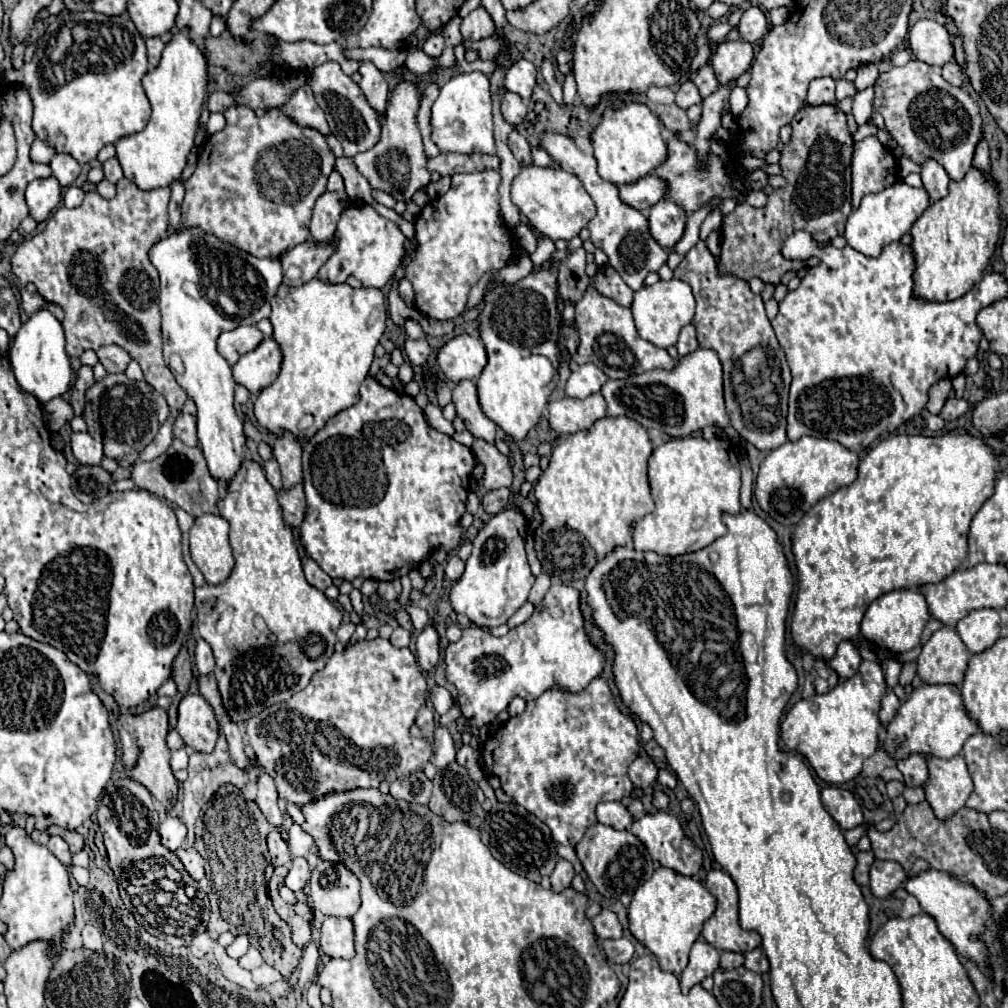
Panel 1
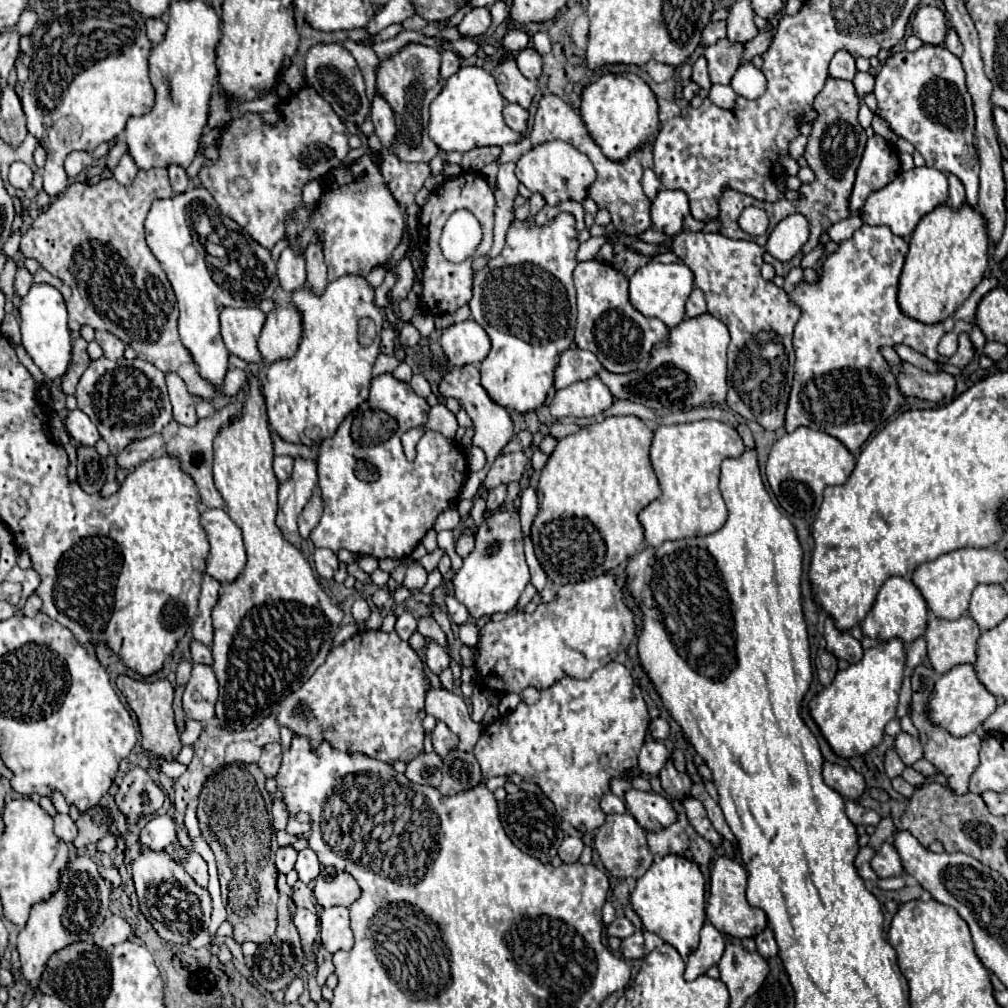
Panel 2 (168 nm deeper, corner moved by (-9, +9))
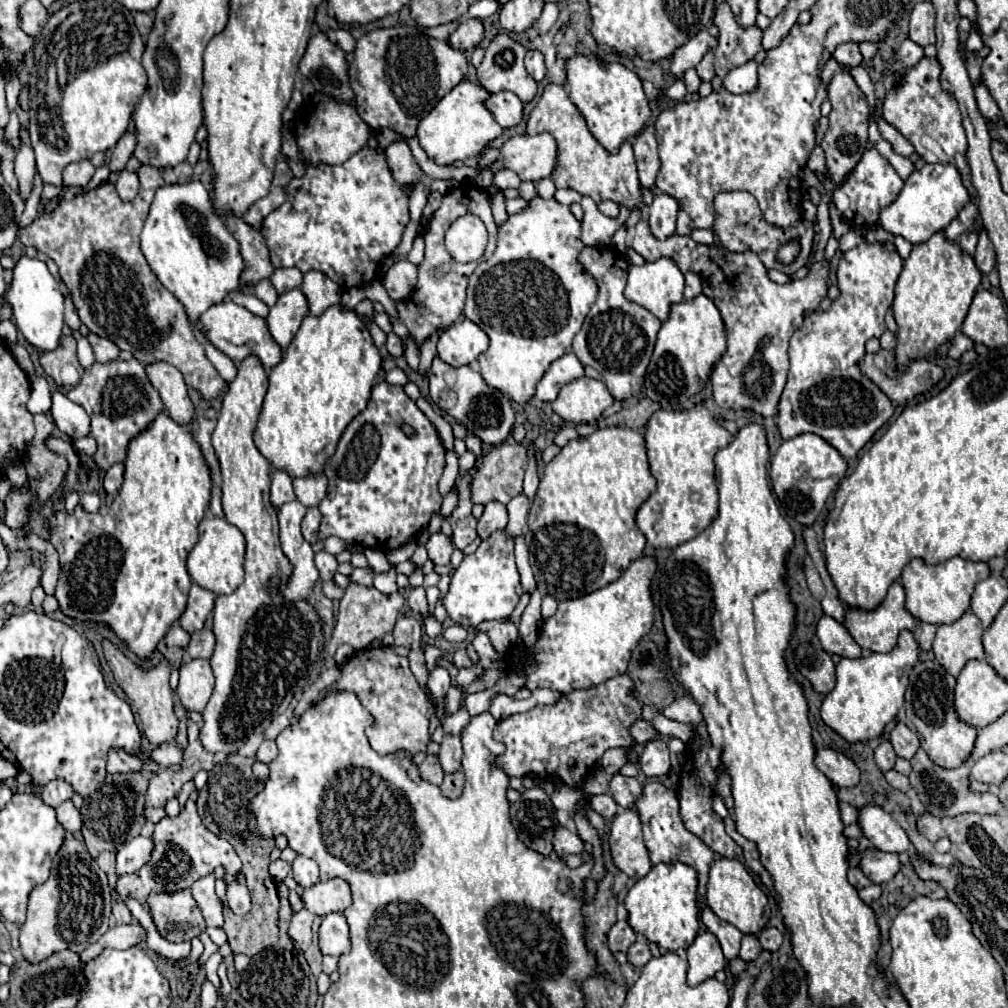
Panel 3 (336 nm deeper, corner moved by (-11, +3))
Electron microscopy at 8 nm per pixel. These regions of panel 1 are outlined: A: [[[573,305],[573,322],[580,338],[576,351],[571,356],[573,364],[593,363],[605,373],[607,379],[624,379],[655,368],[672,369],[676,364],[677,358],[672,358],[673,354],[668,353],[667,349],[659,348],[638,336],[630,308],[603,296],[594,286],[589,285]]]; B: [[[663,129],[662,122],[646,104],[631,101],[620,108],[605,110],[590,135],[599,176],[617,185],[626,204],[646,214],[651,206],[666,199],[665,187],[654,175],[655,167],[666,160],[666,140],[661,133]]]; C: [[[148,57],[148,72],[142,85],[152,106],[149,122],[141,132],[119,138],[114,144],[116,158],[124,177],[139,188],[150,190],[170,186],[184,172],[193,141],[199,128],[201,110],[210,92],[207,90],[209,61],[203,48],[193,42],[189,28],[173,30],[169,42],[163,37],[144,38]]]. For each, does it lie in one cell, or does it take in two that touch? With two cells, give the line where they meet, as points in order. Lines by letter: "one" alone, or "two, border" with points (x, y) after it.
A: one
B: two, border (653, 172), (645, 173), (636, 180), (622, 183), (618, 187)
C: two, border (166, 42), (157, 63), (148, 69)

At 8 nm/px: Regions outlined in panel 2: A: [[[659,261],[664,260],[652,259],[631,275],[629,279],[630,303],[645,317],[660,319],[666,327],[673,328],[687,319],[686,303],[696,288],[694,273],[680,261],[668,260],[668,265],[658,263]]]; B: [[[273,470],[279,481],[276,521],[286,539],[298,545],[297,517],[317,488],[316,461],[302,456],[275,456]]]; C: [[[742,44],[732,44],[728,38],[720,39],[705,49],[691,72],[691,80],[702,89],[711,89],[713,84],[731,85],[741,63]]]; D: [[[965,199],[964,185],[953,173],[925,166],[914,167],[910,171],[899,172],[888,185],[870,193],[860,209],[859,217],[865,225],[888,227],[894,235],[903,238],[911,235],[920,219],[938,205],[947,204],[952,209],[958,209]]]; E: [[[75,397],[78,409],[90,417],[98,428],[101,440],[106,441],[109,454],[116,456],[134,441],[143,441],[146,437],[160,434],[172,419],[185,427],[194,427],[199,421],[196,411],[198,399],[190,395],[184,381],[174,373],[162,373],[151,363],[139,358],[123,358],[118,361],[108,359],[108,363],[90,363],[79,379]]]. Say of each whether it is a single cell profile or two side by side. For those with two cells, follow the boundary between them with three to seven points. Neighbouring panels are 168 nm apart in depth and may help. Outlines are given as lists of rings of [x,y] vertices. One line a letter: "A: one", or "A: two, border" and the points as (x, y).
A: one
B: two, border (294, 458), (289, 476), (279, 484)
C: two, border (703, 55), (709, 79), (713, 83)
D: two, border (945, 172), (947, 180), (946, 203)
E: two, border (165, 374), (165, 385), (173, 418)

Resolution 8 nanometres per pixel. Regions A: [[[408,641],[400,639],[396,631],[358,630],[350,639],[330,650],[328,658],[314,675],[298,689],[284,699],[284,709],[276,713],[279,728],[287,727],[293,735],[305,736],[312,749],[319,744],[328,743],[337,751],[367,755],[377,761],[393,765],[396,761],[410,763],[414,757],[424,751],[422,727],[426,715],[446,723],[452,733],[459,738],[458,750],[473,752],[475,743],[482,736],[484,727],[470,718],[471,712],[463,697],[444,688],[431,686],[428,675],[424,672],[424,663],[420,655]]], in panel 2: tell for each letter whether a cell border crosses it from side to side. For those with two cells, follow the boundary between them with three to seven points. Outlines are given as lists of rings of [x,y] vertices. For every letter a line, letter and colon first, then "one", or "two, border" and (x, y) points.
A: two, border (431, 686), (425, 695), (424, 710), (427, 714)

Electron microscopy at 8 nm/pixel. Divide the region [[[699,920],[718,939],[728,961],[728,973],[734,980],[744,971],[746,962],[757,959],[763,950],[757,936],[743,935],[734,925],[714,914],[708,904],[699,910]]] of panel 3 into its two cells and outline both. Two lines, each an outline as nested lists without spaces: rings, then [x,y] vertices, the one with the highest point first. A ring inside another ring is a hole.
[[[705,904],[699,910],[699,920],[718,939],[722,952],[728,961],[728,973],[735,980],[737,975],[744,971],[746,967],[746,962],[739,956],[742,932],[738,931],[734,925],[720,919],[720,917],[712,912],[708,904]]]
[[[743,935],[741,939],[741,950],[739,951],[739,956],[744,960],[744,962],[752,961],[757,959],[762,952],[762,947],[760,941],[758,941],[757,936],[754,935]]]

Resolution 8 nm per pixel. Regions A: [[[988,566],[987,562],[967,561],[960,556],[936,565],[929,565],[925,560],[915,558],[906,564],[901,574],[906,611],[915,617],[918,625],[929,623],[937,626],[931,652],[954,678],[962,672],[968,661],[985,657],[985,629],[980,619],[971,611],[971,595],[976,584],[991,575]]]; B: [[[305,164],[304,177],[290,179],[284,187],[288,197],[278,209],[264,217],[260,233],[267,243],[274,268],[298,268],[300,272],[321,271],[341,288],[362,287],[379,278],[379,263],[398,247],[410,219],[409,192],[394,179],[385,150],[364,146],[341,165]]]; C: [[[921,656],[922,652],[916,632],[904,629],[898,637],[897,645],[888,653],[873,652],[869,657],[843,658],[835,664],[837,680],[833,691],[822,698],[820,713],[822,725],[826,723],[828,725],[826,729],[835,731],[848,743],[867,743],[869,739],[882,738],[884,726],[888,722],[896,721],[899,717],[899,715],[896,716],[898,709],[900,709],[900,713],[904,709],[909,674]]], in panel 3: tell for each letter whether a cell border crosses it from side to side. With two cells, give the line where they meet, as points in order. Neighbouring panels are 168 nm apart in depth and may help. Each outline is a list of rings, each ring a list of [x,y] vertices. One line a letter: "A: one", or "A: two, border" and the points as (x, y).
A: two, border (970, 608), (952, 622), (937, 626)
B: one
C: one

